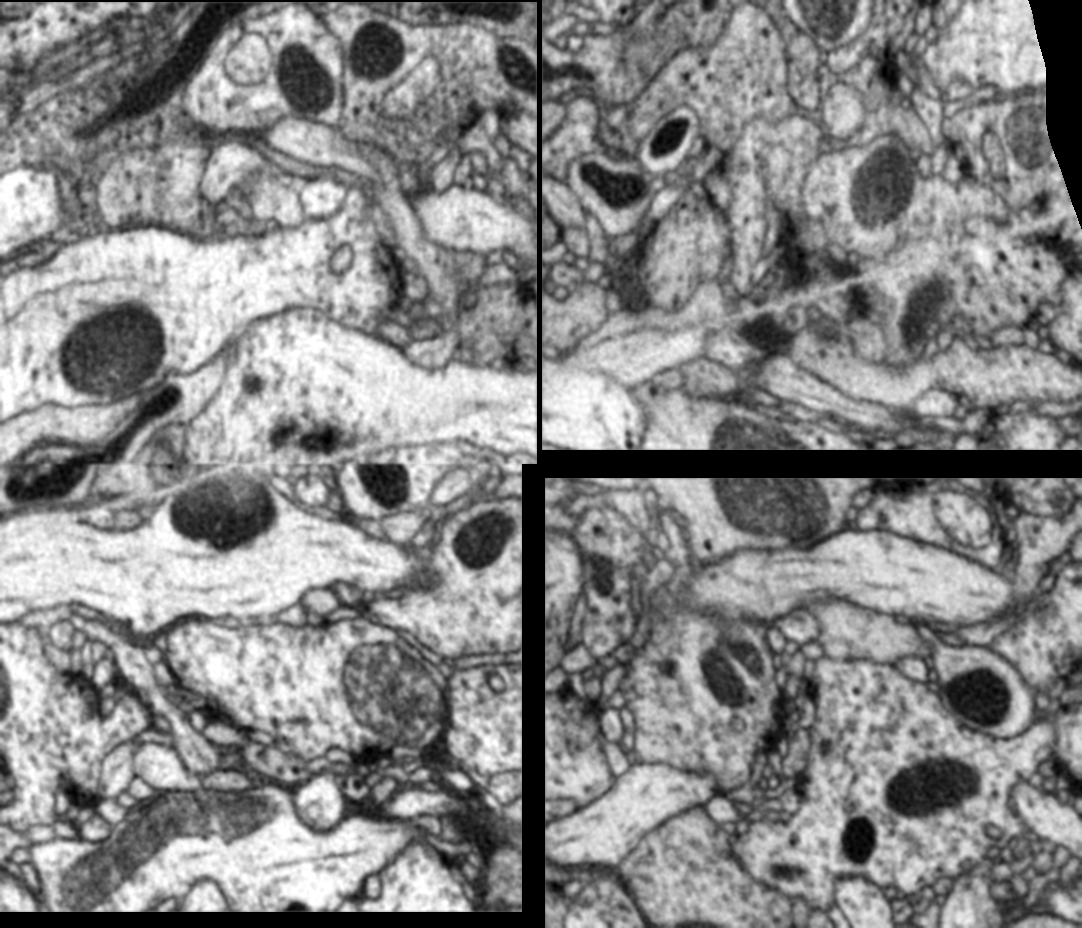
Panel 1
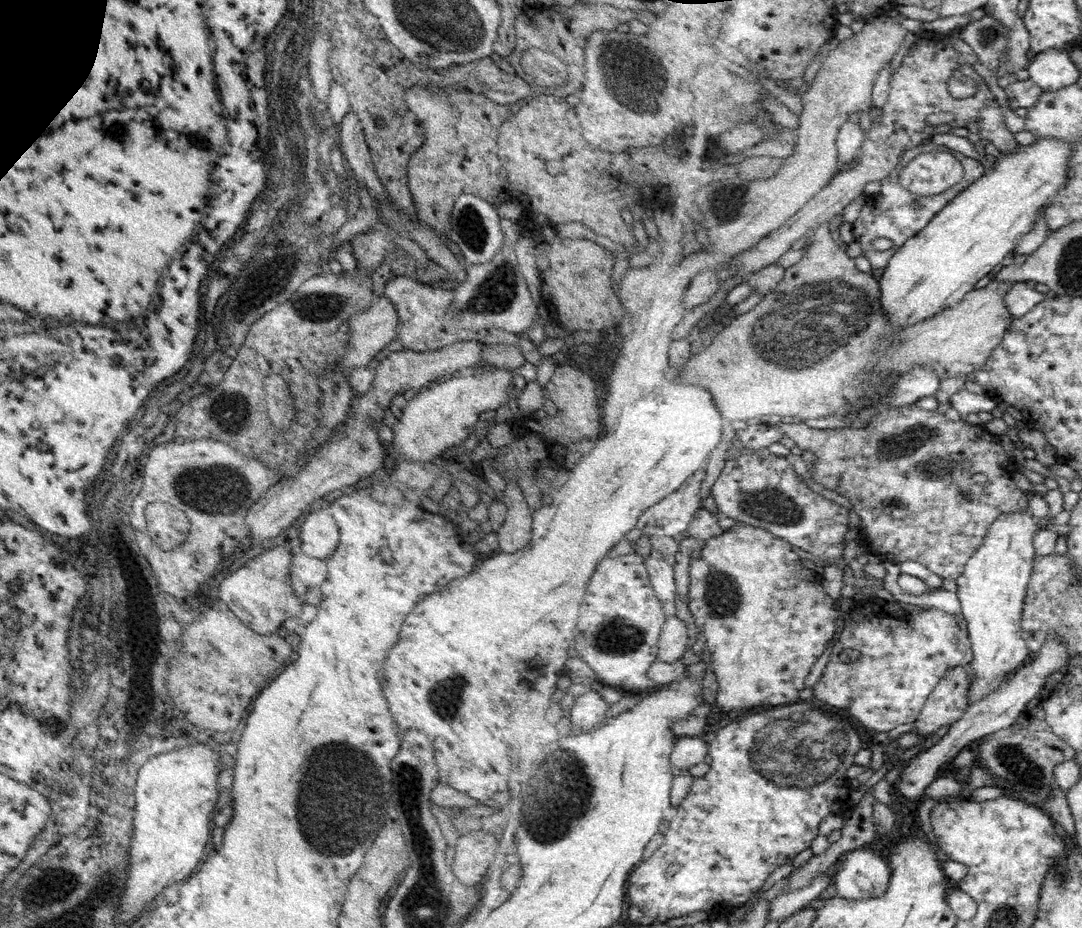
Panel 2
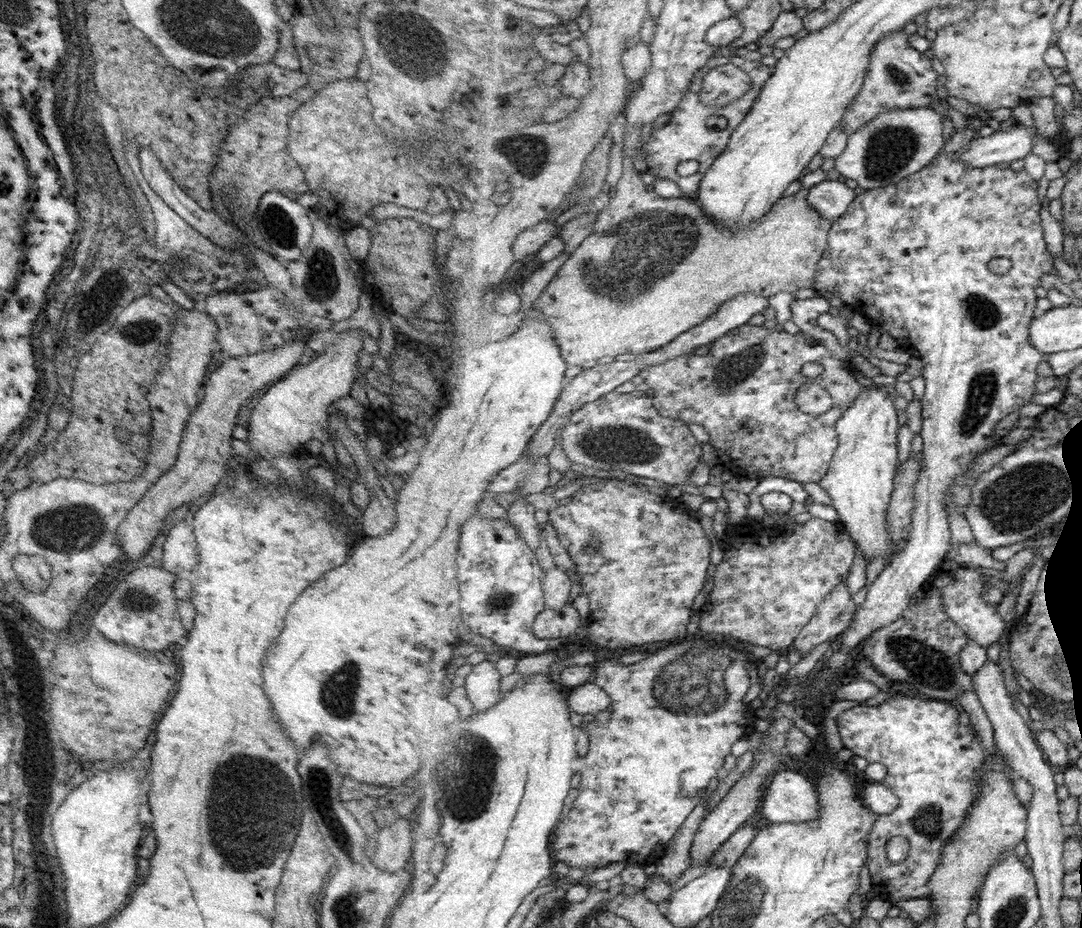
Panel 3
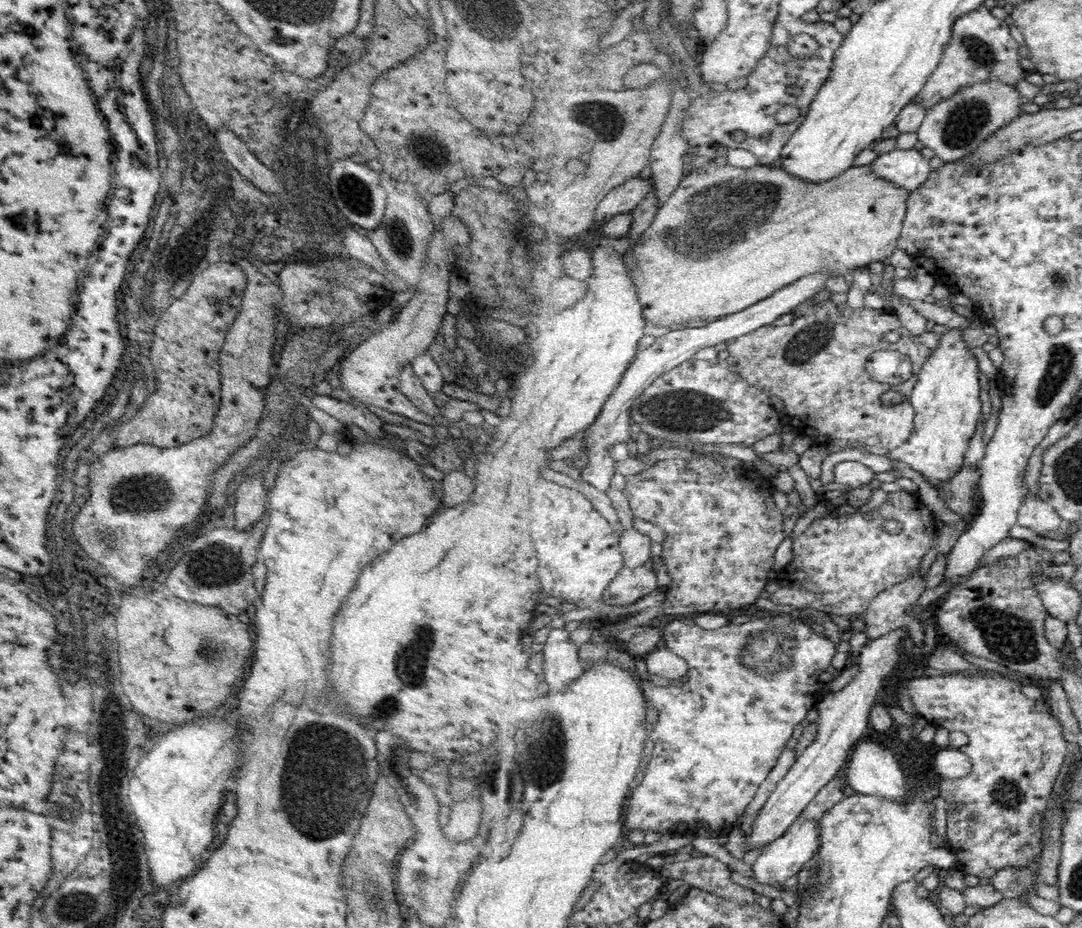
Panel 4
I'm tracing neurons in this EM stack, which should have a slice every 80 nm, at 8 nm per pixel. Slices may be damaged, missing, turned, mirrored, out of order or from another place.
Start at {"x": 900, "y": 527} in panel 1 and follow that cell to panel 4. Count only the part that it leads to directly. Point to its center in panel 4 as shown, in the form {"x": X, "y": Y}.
{"x": 735, "y": 120}

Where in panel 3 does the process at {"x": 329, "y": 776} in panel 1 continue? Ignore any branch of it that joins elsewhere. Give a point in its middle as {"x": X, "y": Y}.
{"x": 789, "y": 797}

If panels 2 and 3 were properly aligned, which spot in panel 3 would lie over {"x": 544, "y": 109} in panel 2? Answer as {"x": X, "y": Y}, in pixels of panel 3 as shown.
{"x": 332, "y": 95}

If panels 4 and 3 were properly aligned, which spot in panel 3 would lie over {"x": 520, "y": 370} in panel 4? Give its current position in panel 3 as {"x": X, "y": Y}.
{"x": 443, "y": 403}

